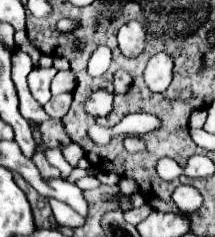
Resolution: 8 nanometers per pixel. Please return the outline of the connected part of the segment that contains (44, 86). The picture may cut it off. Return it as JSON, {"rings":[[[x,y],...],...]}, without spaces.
{"rings":[[[34,68],[34,70],[28,74],[30,92],[32,92],[32,96],[34,96],[40,104],[46,104],[46,102],[50,100],[50,82],[52,82],[54,74],[56,74],[54,68],[50,68],[50,70]]]}

